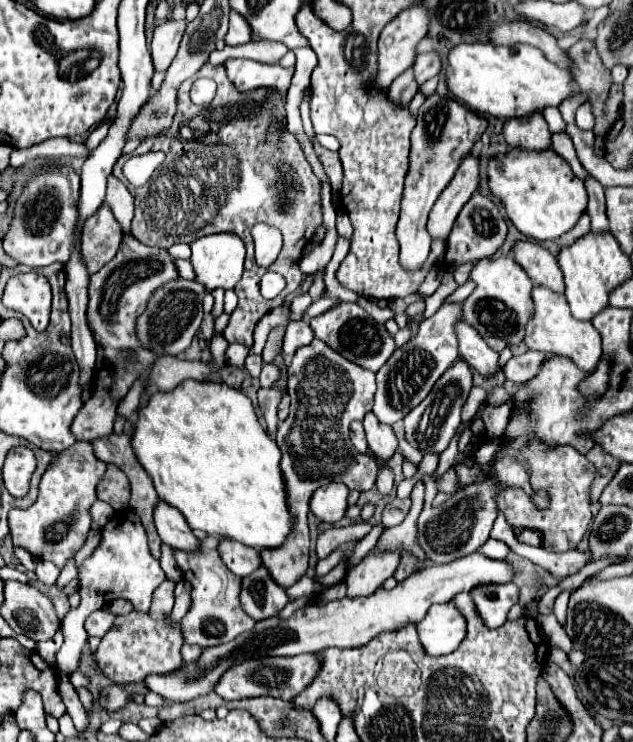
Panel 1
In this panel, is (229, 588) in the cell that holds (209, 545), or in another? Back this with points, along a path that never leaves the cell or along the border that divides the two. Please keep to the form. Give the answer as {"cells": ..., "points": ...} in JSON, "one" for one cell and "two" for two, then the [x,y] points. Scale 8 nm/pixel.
{"cells":"one","points":[[216,568]]}

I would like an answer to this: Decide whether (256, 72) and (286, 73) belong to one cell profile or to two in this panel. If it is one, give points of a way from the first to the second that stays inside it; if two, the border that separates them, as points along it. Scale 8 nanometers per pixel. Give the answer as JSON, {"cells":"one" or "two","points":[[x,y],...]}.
{"cells":"one","points":[[271,72]]}

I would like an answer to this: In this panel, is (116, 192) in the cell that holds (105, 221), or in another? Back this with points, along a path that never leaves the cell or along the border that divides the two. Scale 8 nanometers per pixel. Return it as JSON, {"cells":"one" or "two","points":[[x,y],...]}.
{"cells":"two","points":[[104,203],[113,211],[113,214],[117,219],[117,222],[119,222],[119,224],[121,225],[121,228],[124,230],[124,233]]}

